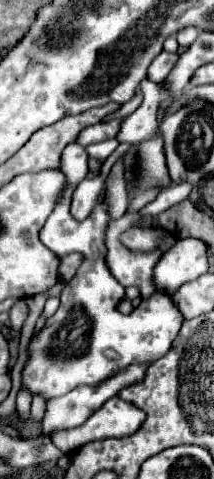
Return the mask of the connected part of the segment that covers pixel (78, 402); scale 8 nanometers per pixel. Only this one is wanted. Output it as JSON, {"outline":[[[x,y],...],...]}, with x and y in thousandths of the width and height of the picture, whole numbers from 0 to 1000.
{"outline":[[[696,756],[612,760],[612,764],[593,764],[584,772],[528,781],[528,789],[500,789],[491,797],[472,797],[472,802],[453,802],[453,806],[425,806],[425,810],[416,810],[416,806],[379,806],[379,810],[332,814],[322,823],[304,823],[304,827],[285,827],[285,831],[248,831],[248,839],[220,839],[220,864],[210,864],[201,881],[192,881],[192,885],[201,885],[201,902],[192,902],[192,906],[201,906],[201,910],[238,910],[248,898],[322,898],[322,894],[379,889],[444,856],[463,856],[463,852],[481,848],[491,835],[547,827],[575,810],[593,810],[593,806],[612,806],[612,802],[631,802],[631,797],[659,797],[659,793],[678,789],[678,777],[687,777],[696,764],[706,764]]]}

